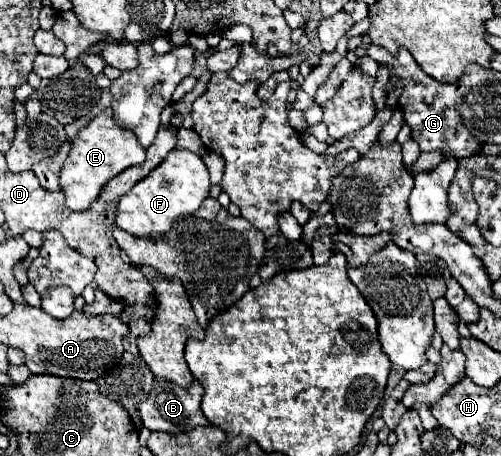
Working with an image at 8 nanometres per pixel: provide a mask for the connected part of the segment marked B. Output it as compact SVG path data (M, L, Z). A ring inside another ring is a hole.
M154 380L154 388L148 400L140 404L140 416L144 420L144 426L152 432L168 432L168 434L188 432L196 426L212 426L210 420L200 410L202 396L204 396L204 388L198 382L194 382L190 388L180 388L166 380Z

